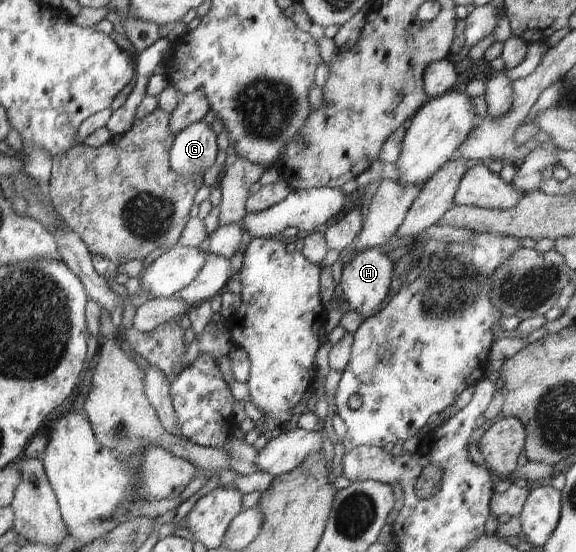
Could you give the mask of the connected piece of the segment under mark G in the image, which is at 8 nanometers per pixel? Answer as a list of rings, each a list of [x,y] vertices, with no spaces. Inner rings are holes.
[[[203,121],[191,124],[175,136],[170,148],[170,168],[176,174],[202,173],[216,164],[216,134]]]

